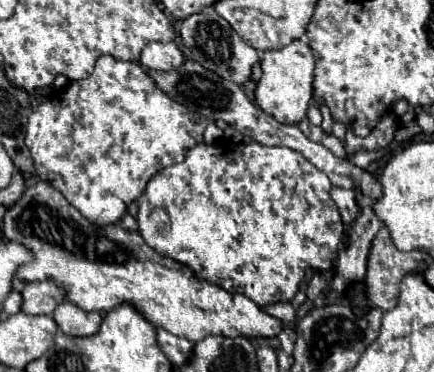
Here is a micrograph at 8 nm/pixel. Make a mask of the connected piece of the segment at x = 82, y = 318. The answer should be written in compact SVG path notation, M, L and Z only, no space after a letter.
M64 301L62 305L58 305L52 313L52 319L58 323L60 331L70 337L94 335L102 321L96 311L82 311L70 301Z

